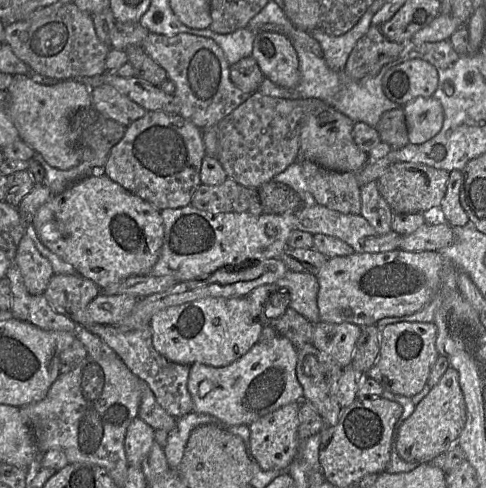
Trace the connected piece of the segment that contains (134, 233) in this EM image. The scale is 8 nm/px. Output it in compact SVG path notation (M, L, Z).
M94 172L92 175L89 175L71 184L62 193L53 195L51 199L49 199L37 210L33 216L32 224L35 228L38 239L46 248L48 248L61 260L70 264L75 269L76 274L93 281L100 290L103 290L130 277L149 276L149 273L159 258L159 254L163 245L164 227L162 218L160 216L160 210L157 210L148 202L130 193L101 172Z

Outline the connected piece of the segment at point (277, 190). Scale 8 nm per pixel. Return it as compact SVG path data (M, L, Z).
M274 181L257 188L263 213L292 214L299 212L304 203L300 195L289 186Z

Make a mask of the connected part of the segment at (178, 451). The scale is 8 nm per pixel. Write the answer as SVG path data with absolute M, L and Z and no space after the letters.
M191 412L176 420L176 427L168 433L167 443L162 448L170 469L179 468L187 441L193 429L204 424L220 425L215 417L196 412Z

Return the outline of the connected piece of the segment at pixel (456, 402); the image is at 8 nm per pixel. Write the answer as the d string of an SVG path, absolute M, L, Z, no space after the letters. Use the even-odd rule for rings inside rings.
M449 366L440 381L431 388L401 425L397 438L397 452L407 462L430 462L457 443L465 423L466 404L459 384L459 373Z

